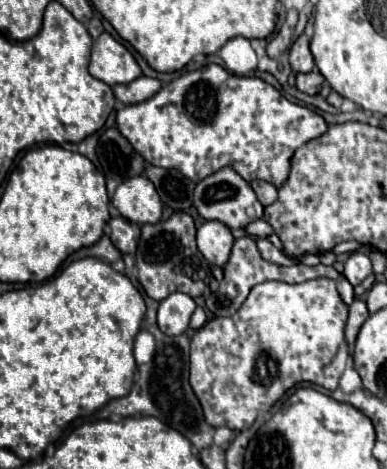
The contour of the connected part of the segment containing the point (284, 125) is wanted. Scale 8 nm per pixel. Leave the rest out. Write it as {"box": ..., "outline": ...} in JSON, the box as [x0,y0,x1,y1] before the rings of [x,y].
{"box":[117,63,327,187],"outline":[[[211,63],[197,71],[183,73],[147,101],[119,109],[117,129],[147,163],[163,169],[179,169],[195,183],[223,167],[233,167],[233,171],[237,171],[245,181],[265,179],[279,187],[289,171],[289,159],[293,151],[309,139],[323,135],[327,131],[327,123],[319,113],[287,101],[263,79],[237,77],[225,71],[221,65]]]}

